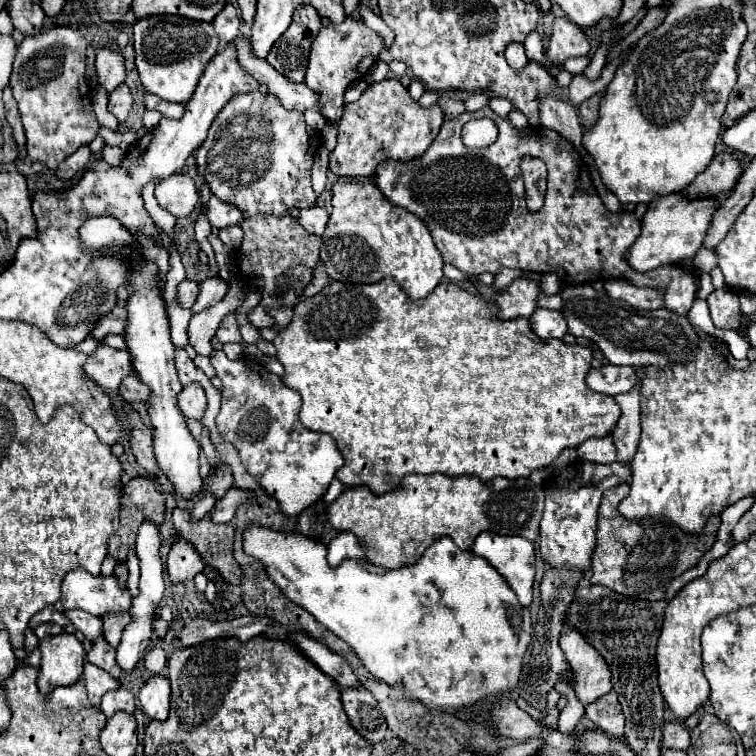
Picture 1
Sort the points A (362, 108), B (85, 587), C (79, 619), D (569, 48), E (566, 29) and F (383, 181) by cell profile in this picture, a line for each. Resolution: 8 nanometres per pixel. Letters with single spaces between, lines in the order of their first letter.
A
B
C
D E
F

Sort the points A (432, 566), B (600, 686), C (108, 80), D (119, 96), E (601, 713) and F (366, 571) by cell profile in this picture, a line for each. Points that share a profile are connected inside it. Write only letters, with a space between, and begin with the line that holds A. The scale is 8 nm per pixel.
A F
B
C
D
E

